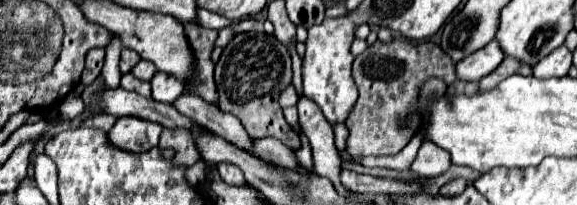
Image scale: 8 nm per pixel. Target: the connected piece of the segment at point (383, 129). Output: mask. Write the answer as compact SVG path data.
M395 37L391 43L375 41L361 55L357 55L353 61L353 79L359 89L359 99L345 121L349 127L347 153L353 157L399 153L419 131L421 117L411 111L411 107L417 103L421 85L431 77L443 79L447 85L457 79L451 57L447 57L447 53L431 41Z

